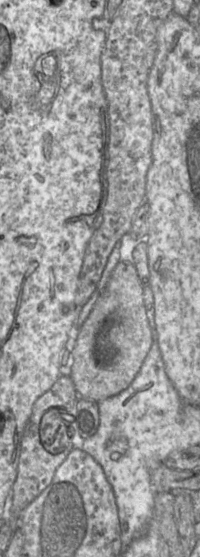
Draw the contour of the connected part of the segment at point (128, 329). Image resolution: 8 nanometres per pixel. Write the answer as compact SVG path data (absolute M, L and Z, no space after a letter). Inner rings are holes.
M119 261L104 290L82 326L70 333L72 361L69 376L82 399L101 402L124 391L137 376L151 348L153 338L143 300L144 287L132 261Z

